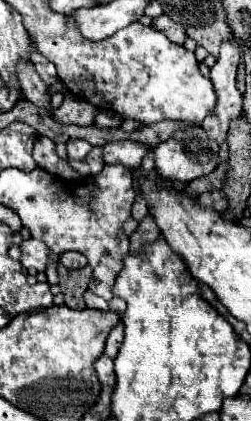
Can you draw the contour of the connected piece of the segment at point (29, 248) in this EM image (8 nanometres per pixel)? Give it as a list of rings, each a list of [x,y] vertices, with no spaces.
[[[27,239],[19,247],[21,247],[21,265],[25,269],[45,271],[45,263],[49,257],[49,249],[45,243],[41,243],[37,239]]]

